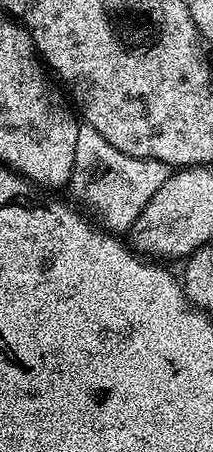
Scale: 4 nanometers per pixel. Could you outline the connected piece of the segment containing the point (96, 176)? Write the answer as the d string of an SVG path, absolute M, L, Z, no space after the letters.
M83 123L77 131L77 152L73 158L69 189L88 205L86 208L102 228L123 235L131 230L137 215L145 211L145 203L157 195L172 172L172 166L157 159L134 157L125 151L117 151L113 143L109 143L91 125Z

